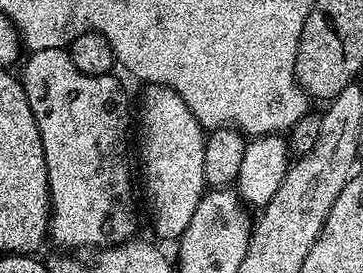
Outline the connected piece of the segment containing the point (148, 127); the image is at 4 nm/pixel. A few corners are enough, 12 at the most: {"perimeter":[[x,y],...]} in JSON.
{"perimeter":[[147,85],[142,178],[162,238],[188,228],[208,187],[204,127]]}

